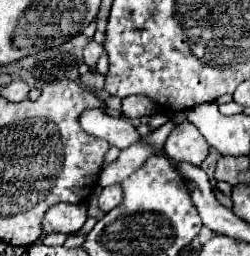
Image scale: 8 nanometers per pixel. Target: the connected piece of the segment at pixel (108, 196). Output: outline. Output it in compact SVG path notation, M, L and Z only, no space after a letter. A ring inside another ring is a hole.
M111 185L105 187L99 195L99 209L101 211L111 211L123 201L123 187L121 185Z

